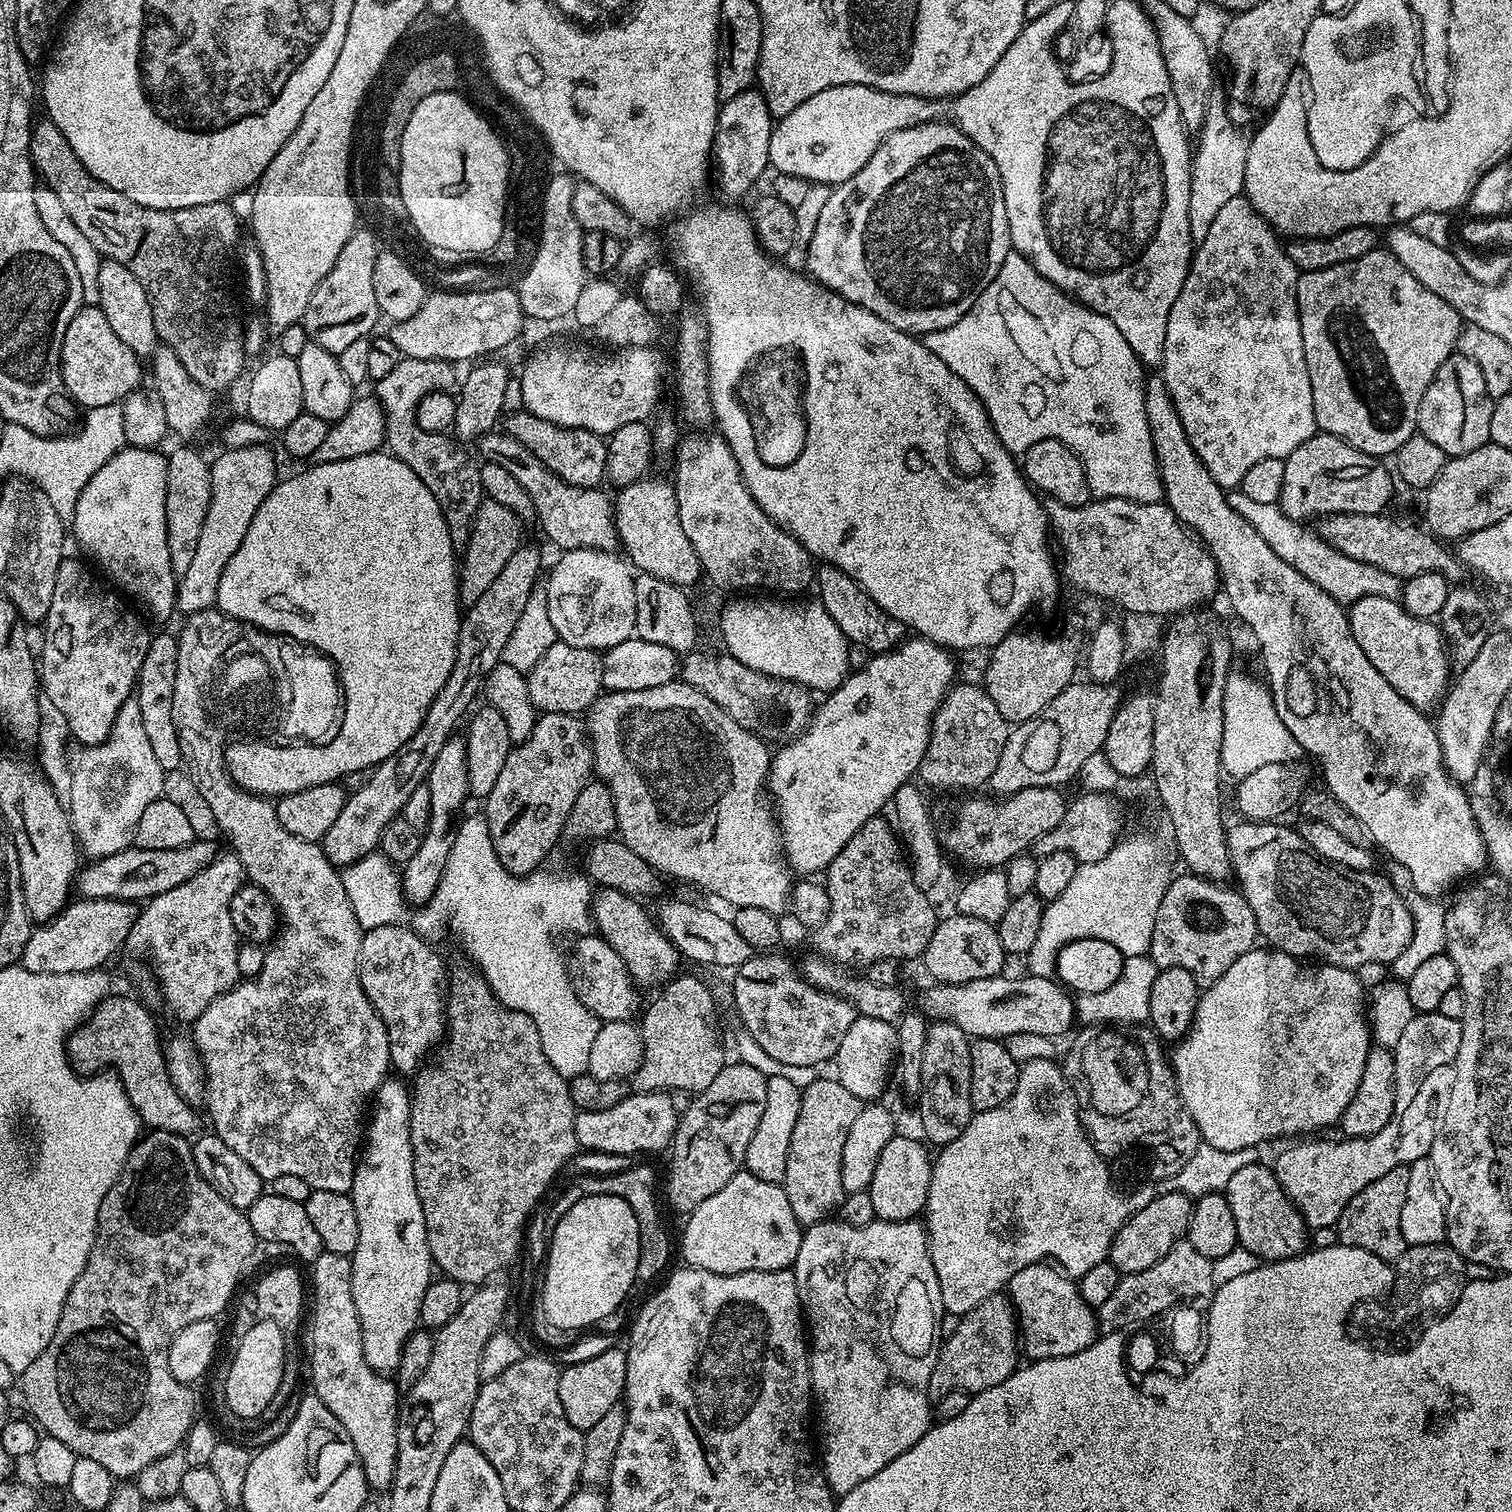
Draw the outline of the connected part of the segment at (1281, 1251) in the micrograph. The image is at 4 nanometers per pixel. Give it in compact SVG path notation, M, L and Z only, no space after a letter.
M1241 1163L1239 1170L1227 1178L1223 1196L1228 1200L1234 1216L1241 1249L1245 1248L1250 1255L1257 1256L1257 1261L1275 1262L1301 1255L1309 1247L1310 1229L1304 1222L1303 1214L1284 1192L1268 1164Z

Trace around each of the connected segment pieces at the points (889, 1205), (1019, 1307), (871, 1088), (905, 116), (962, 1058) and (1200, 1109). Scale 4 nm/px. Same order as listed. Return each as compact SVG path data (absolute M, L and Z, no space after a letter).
M903 1134L893 1136L886 1144L866 1193L866 1199L872 1203L873 1217L876 1220L915 1220L927 1209L933 1161L930 1152L928 1156L928 1151L929 1145L923 1139L915 1140L914 1137Z
M1051 1263L1022 1266L1010 1278L1006 1296L1018 1321L1023 1355L1029 1361L1078 1354L1098 1338L1097 1313L1083 1300L1077 1281Z
M859 1015L842 1040L834 1057L838 1068L837 1079L850 1094L862 1102L872 1102L879 1096L887 1082L890 1070L898 1052L898 1029L893 1023L884 1021L880 1016Z
M861 84L834 86L830 90L822 90L822 94L814 94L814 98L806 98L802 106L794 106L791 114L786 114L786 118L778 121L770 134L768 162L777 173L794 175L807 180L812 186L835 186L854 178L854 174L858 174L858 170L870 162L874 150L878 150L878 146L882 146L890 134L910 126L928 124L932 120L943 121L947 117L944 115L948 112L948 106L941 100L927 100L910 94L890 94Z
M937 1021L929 1025L924 1036L922 1086L918 1095L920 1124L924 1127L923 1139L929 1145L943 1146L954 1142L974 1115L971 1106L972 1044L968 1035L953 1024Z
M1257 946L1251 952L1242 954L1242 958L1238 958L1238 962L1234 962L1234 966L1230 966L1230 970L1226 970L1226 974L1199 997L1192 1028L1186 1039L1175 1045L1176 1053L1172 1052L1170 1056L1170 1068L1176 1078L1177 1091L1183 1108L1189 1112L1190 1118L1197 1124L1201 1141L1207 1147L1223 1152L1243 1153L1244 1148L1252 1148L1255 1144L1262 1143L1263 1140L1274 1139L1275 1136L1296 1136L1299 1132L1316 1132L1319 1128L1330 1127L1331 1124L1333 1127L1346 1110L1348 1103L1351 1102L1353 1094L1356 1093L1368 1053L1373 1047L1366 988L1364 990L1360 985L1360 980L1356 977L1359 975L1353 969L1336 968L1330 964L1309 966L1295 956L1287 956L1285 952L1263 947Z

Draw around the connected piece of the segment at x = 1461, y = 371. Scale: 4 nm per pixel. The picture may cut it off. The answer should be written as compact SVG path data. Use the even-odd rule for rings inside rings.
M1453 351L1439 366L1422 395L1416 427L1419 435L1434 443L1448 458L1470 454L1470 450L1478 450L1490 441L1493 403L1492 395L1486 390L1486 378L1482 378L1482 370L1478 370L1478 365L1470 362L1466 354Z

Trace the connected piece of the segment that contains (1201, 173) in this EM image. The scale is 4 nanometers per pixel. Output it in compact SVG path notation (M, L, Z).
M1213 98L1208 102L1204 125L1194 140L1192 177L1190 178L1190 234L1193 245L1202 243L1218 215L1227 204L1233 203L1244 191L1246 178L1247 135L1239 132L1237 121L1228 113L1228 104Z

